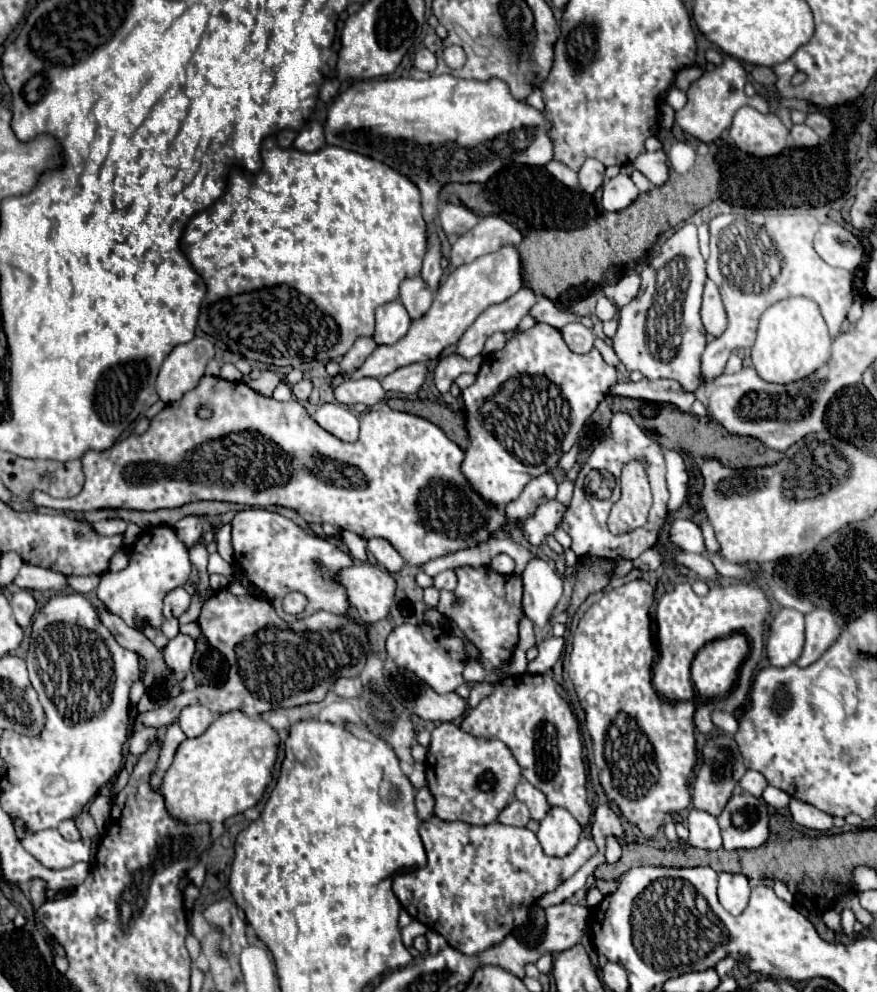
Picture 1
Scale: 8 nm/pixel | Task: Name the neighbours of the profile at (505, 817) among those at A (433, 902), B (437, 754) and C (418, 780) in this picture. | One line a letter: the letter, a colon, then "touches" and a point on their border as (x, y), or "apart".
A: touches (512, 825)
B: touches (503, 808)
C: apart

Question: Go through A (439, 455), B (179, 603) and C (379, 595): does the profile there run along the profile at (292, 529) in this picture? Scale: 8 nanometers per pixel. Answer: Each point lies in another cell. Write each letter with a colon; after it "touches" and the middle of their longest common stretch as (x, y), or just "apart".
A: touches (260, 507)
B: apart
C: touches (342, 586)

